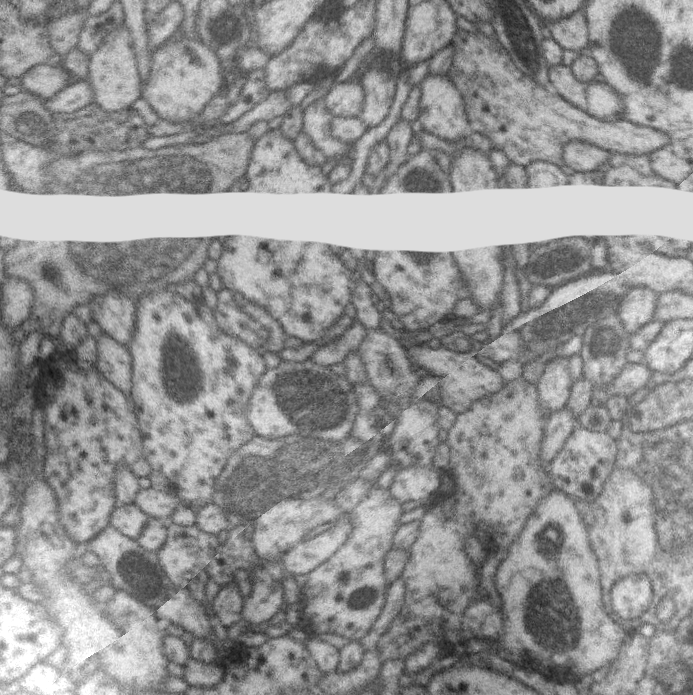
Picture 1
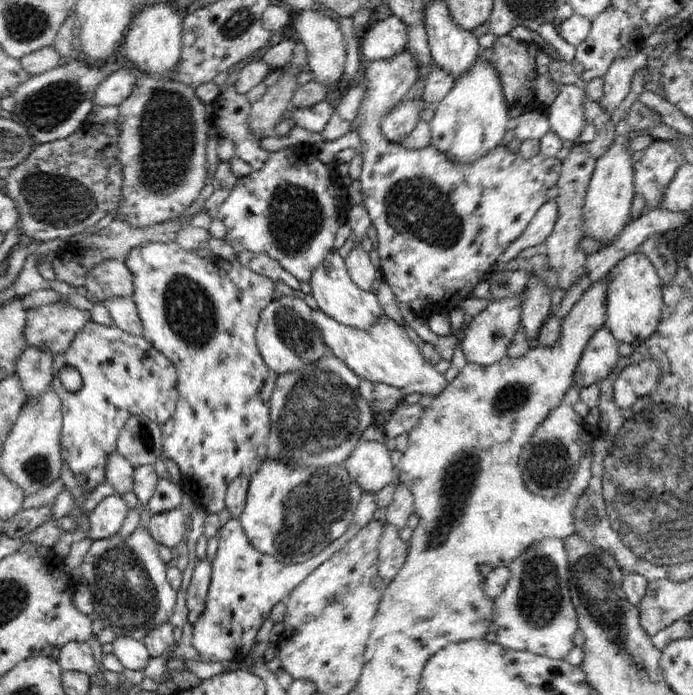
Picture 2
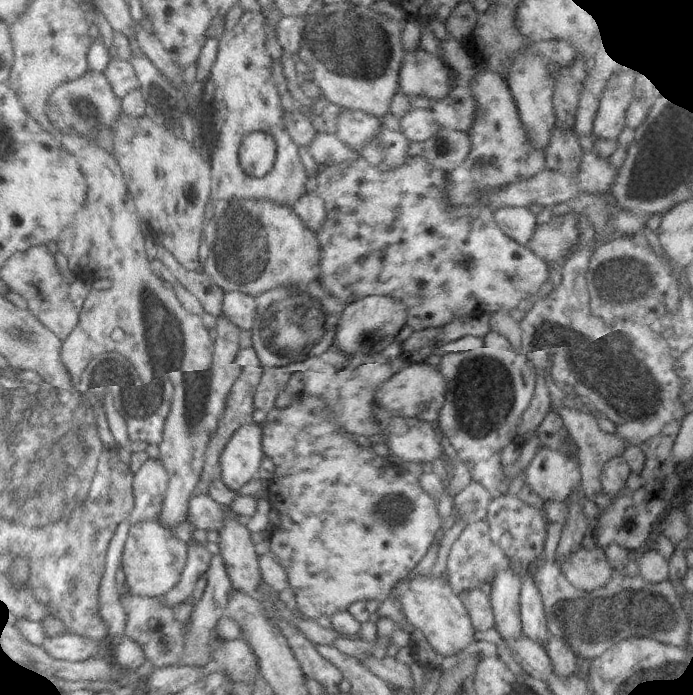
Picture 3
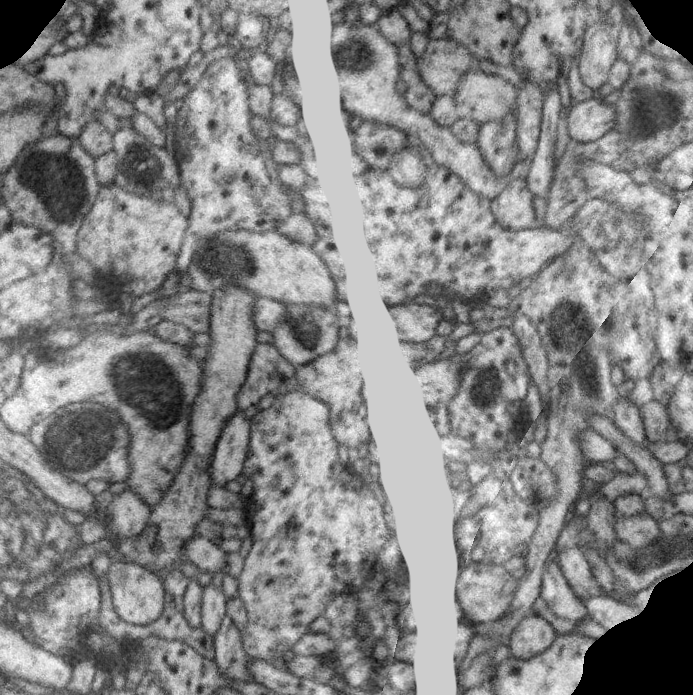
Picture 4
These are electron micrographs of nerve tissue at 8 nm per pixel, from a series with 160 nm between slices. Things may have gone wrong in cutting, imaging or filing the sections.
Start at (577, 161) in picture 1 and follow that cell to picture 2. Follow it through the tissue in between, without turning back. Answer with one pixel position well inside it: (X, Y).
(566, 112)

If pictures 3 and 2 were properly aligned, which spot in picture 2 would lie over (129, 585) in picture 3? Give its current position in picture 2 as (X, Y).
(658, 295)

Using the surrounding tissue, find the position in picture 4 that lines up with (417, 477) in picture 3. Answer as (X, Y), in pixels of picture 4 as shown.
(373, 479)

